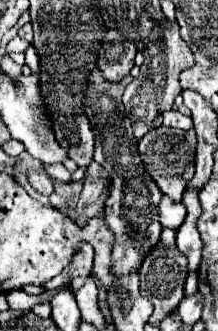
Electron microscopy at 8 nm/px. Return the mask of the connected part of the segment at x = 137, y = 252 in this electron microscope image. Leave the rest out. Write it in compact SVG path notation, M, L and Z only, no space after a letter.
M95 68L89 76L89 86L85 90L85 114L93 124L95 132L95 162L99 162L105 170L109 170L109 196L105 200L105 220L109 228L115 232L113 246L113 274L127 276L137 270L149 250L157 244L161 236L159 224L159 200L161 190L153 184L153 178L147 176L139 152L137 140L133 136L131 120L125 116L125 108L121 104L123 90L129 82L123 78L113 84L101 76L101 70Z

